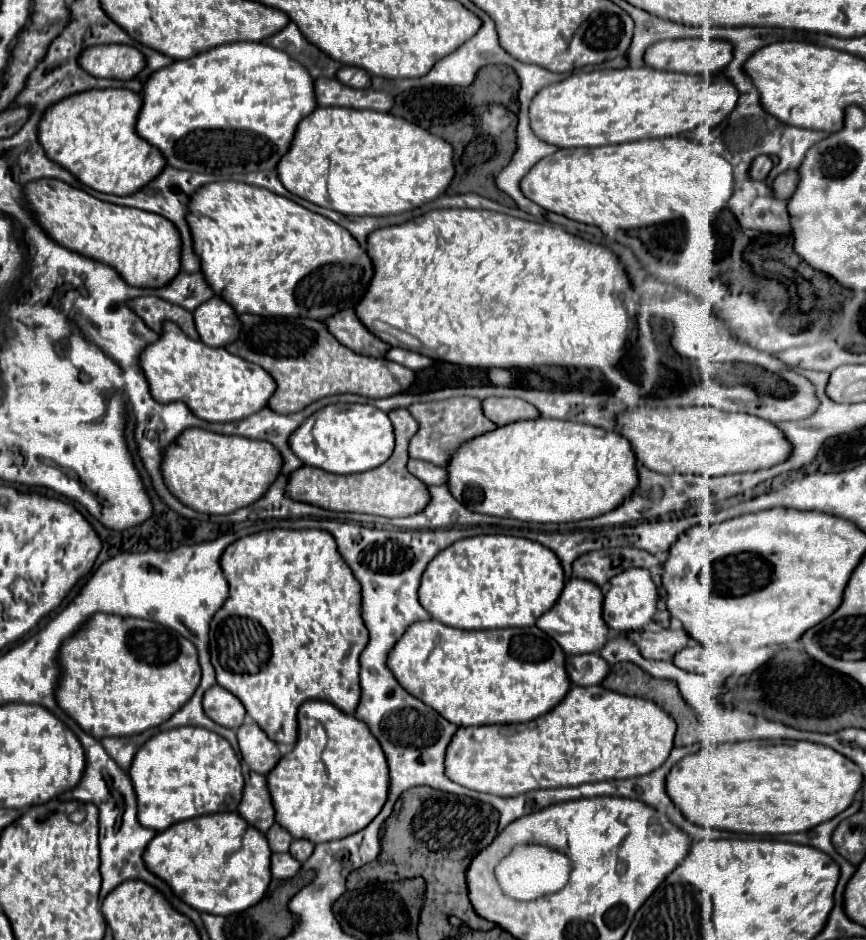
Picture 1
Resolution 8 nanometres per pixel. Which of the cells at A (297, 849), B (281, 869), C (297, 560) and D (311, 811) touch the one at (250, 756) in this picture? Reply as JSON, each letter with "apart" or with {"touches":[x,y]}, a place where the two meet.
{"A":"apart","B":"apart","C":{"touches":[265,733]},"D":{"touches":[275,766]}}

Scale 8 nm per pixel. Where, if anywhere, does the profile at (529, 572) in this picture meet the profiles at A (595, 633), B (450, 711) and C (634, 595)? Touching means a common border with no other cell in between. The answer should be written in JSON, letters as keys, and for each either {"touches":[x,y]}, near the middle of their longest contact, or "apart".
{"A":{"touches":[553,604]},"B":{"touches":[479,629]},"C":"apart"}

